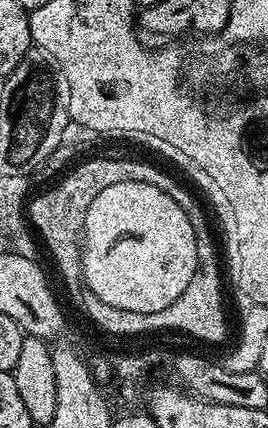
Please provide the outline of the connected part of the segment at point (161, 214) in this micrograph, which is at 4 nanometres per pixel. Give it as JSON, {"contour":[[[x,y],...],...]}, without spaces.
{"contour":[[[141,182],[110,184],[110,188],[98,192],[86,212],[82,251],[83,285],[87,292],[113,308],[129,312],[162,312],[162,308],[170,308],[170,304],[186,292],[186,284],[190,284],[190,276],[194,276],[198,268],[198,240],[190,216],[186,216],[186,212],[178,208],[178,200],[166,196],[162,188]]]}

